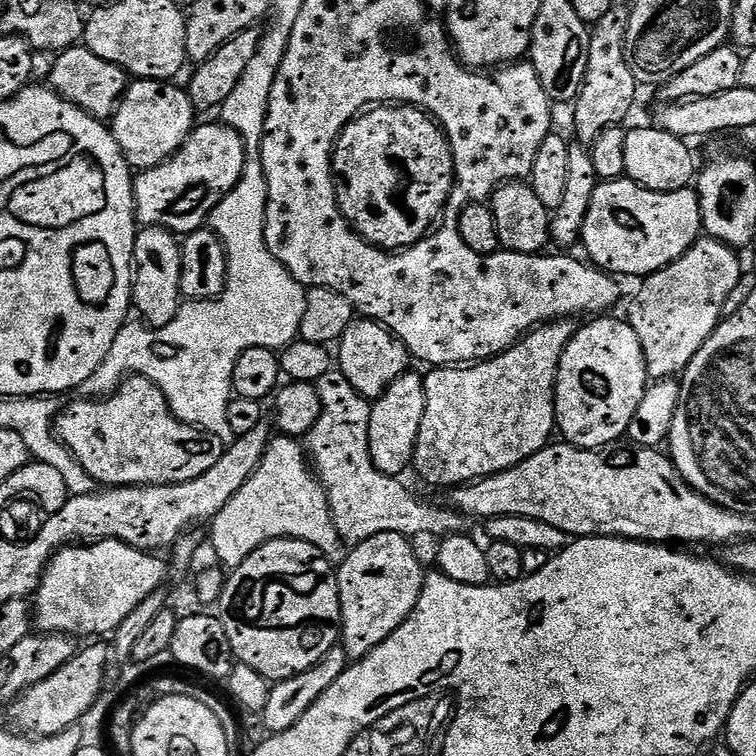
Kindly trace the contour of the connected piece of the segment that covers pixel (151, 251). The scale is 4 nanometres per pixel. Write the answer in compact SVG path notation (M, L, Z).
M144 226L136 233L134 242L134 275L132 277L132 303L135 311L140 311L145 325L161 328L178 314L182 297L180 279L182 278L181 241L167 228Z

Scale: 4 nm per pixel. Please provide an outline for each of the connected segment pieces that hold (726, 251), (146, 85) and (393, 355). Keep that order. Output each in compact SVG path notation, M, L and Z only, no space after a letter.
M701 238L693 244L682 258L673 264L667 264L662 270L652 273L643 281L644 284L636 292L632 300L632 309L626 315L626 322L638 334L638 342L642 346L642 354L646 362L646 370L652 380L671 380L679 377L689 362L702 350L706 338L716 329L724 316L724 303L730 290L738 286L742 275L737 249L728 248L722 242Z
M138 80L129 83L110 127L124 161L133 170L153 168L180 149L198 123L198 113L192 99L183 87L175 88L175 83L166 80Z
M353 319L352 325L340 336L339 348L338 371L346 378L346 382L350 382L350 386L354 386L354 390L358 390L358 394L365 396L369 402L376 401L410 368L407 346L389 328L383 328L377 320Z

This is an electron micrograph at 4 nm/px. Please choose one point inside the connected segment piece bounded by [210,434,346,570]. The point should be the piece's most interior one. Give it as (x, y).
(283, 500)

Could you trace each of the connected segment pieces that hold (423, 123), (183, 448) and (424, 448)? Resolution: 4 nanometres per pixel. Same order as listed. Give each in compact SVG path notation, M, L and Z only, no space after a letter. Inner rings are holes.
M376 106L371 110L360 113L356 119L350 121L340 139L336 141L336 147L332 149L332 178L336 182L336 201L340 207L340 213L346 217L349 224L362 239L377 248L385 250L403 250L411 244L417 244L424 239L429 232L433 231L434 225L443 217L444 208L452 196L454 181L456 180L456 167L452 157L452 142L448 139L448 133L425 109L411 106Z
M129 376L116 387L107 398L79 398L68 409L61 411L54 421L54 435L72 457L90 474L100 486L139 486L142 484L181 484L190 482L218 458L224 456L225 441L220 441L215 431L207 428L195 428L191 422L185 422L172 415L164 395L144 376Z
M571 319L553 320L549 323L533 328L523 338L515 341L512 347L492 357L491 360L481 360L469 363L467 366L436 366L431 369L432 373L424 376L424 389L426 390L426 414L422 418L422 430L418 430L418 442L416 443L416 459L414 472L417 472L428 484L437 484L440 488L451 490L457 486L472 483L473 480L482 480L485 476L493 476L495 472L501 472L507 468L518 466L526 458L538 454L543 448L548 447L553 439L556 427L556 371L560 365L562 354L566 346L572 341L576 333L577 325Z

